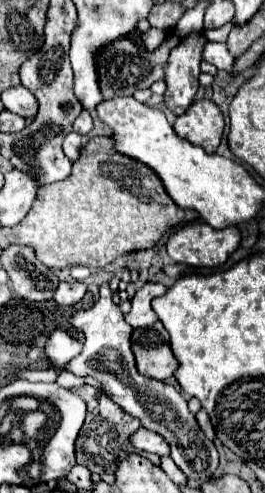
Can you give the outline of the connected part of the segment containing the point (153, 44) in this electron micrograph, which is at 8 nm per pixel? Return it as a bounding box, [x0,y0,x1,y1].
[143,27,165,51]

